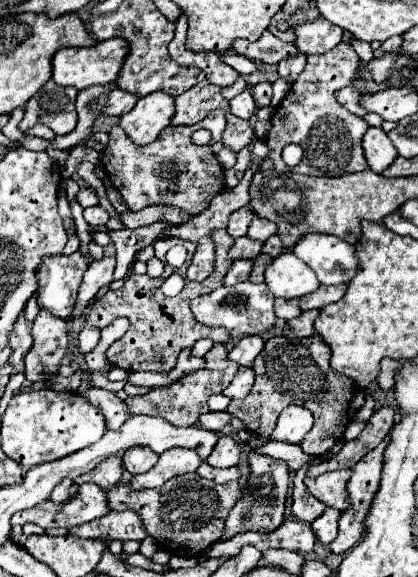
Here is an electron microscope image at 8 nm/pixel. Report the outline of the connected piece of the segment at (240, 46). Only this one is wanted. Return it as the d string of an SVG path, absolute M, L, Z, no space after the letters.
M268 29L262 33L258 41L246 41L246 39L236 39L230 47L236 55L248 57L262 61L266 65L278 65L282 59L296 57L300 55L300 49L294 43L284 43L276 35L272 35Z

